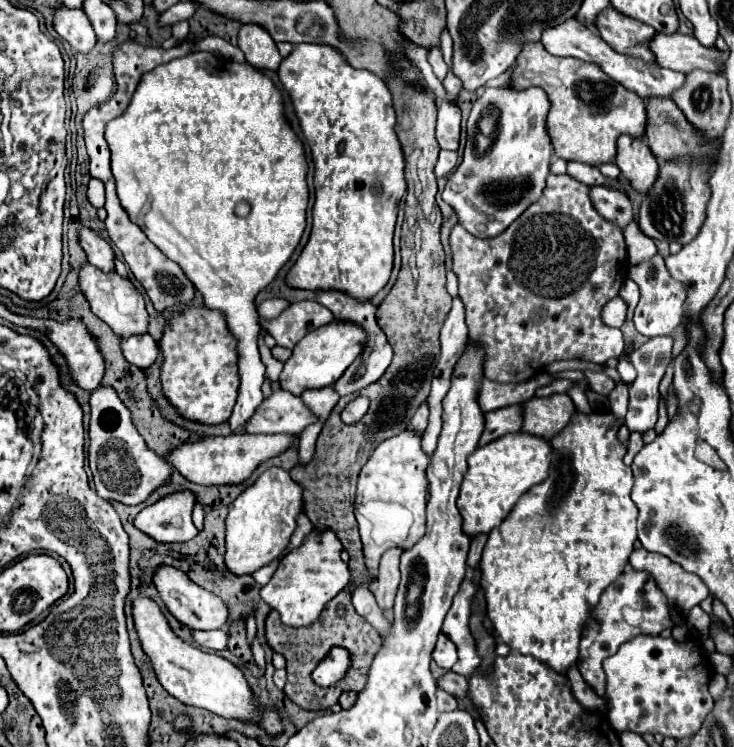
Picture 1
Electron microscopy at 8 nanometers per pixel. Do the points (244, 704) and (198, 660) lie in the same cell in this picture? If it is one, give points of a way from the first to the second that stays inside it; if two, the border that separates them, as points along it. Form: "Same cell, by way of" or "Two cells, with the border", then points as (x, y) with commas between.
Same cell, by way of (220, 686)

